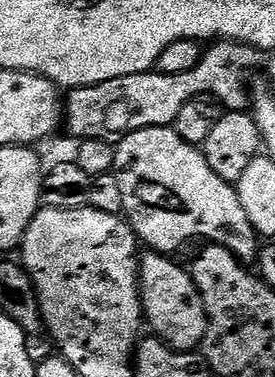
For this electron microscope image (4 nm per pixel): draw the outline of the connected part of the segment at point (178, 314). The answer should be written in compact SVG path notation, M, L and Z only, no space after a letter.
M148 250L139 260L139 296L143 299L145 323L148 328L151 326L155 330L152 332L174 351L195 351L202 348L203 338L207 332L205 305L190 270L171 259L174 258L170 254Z

